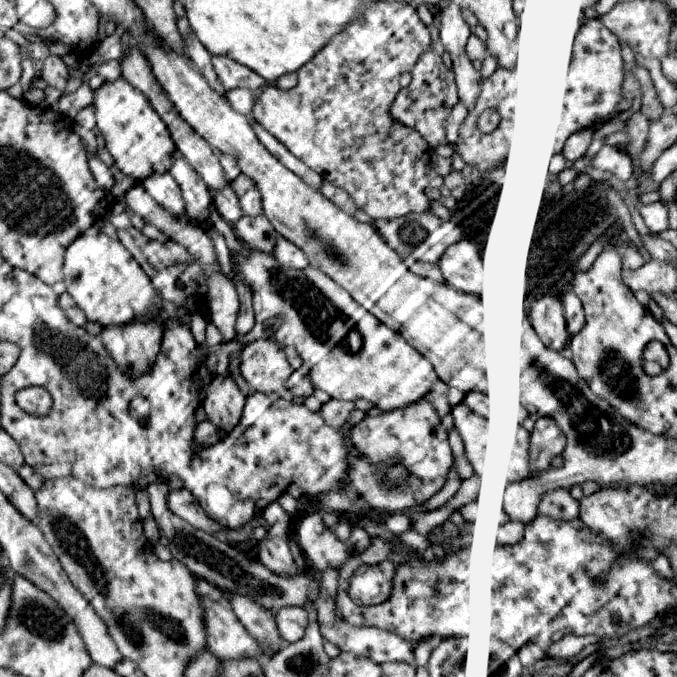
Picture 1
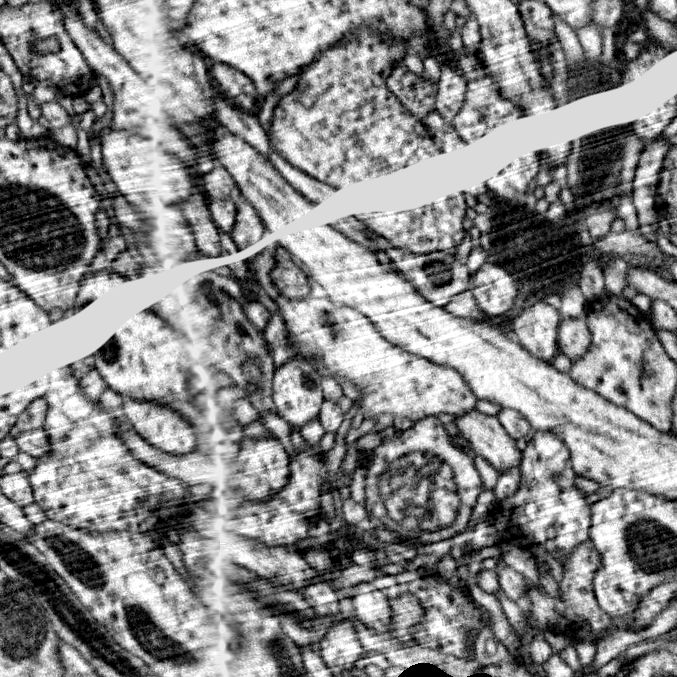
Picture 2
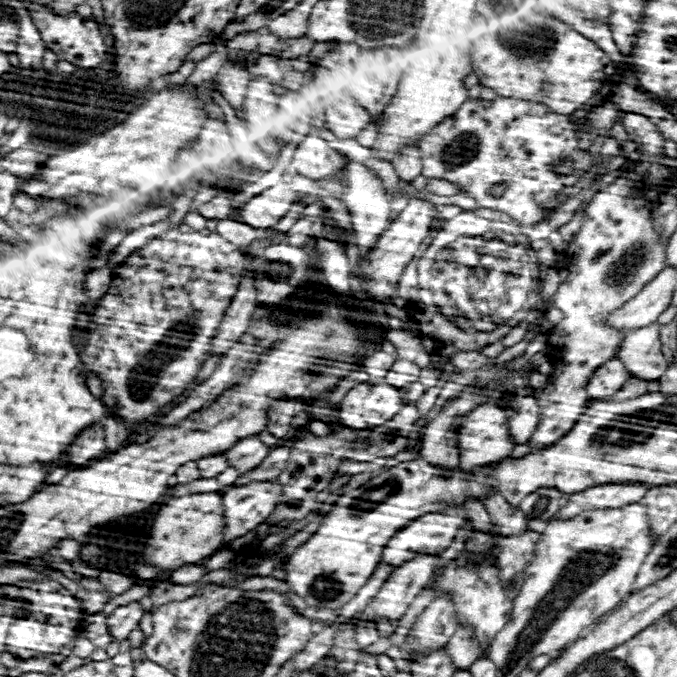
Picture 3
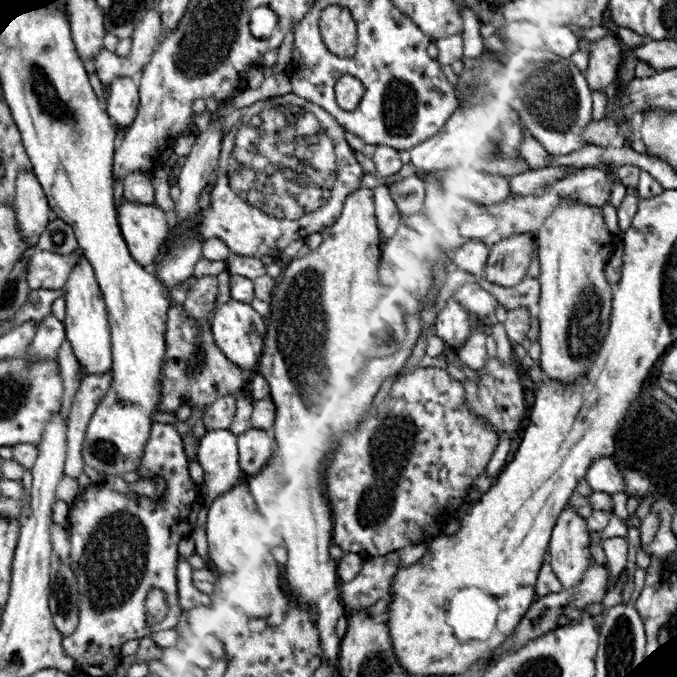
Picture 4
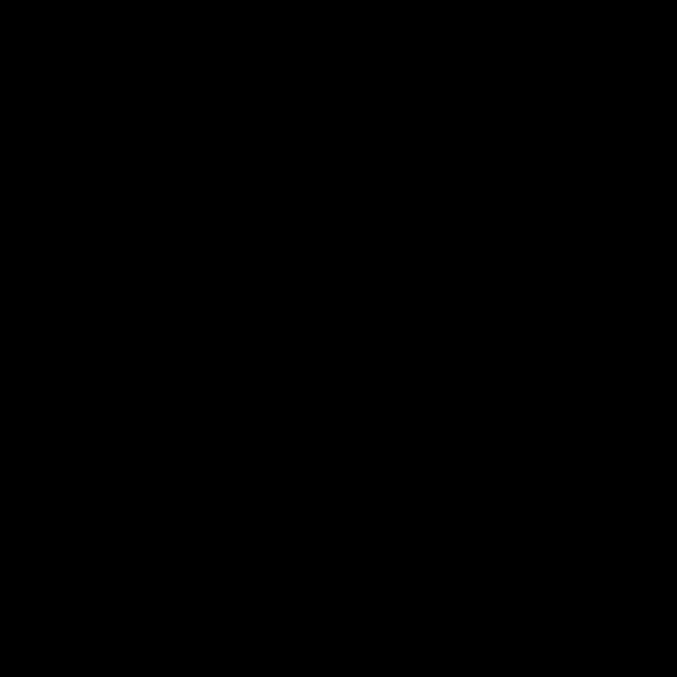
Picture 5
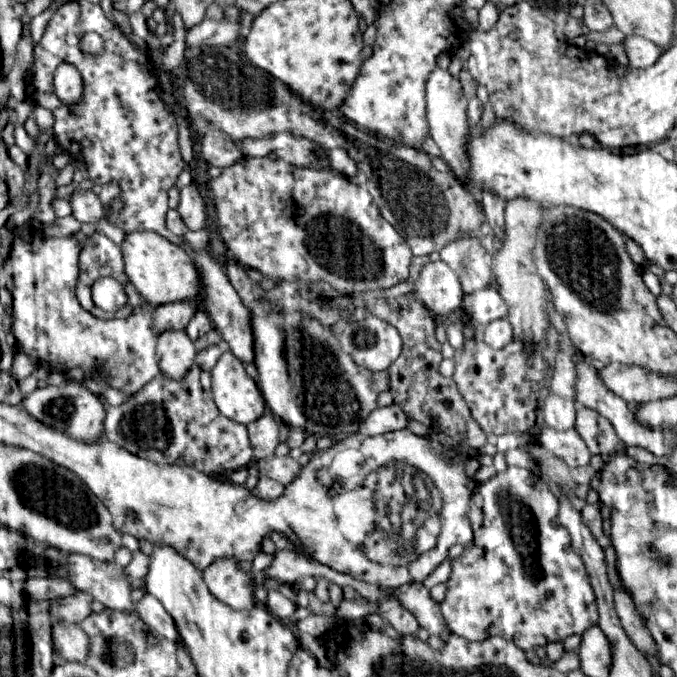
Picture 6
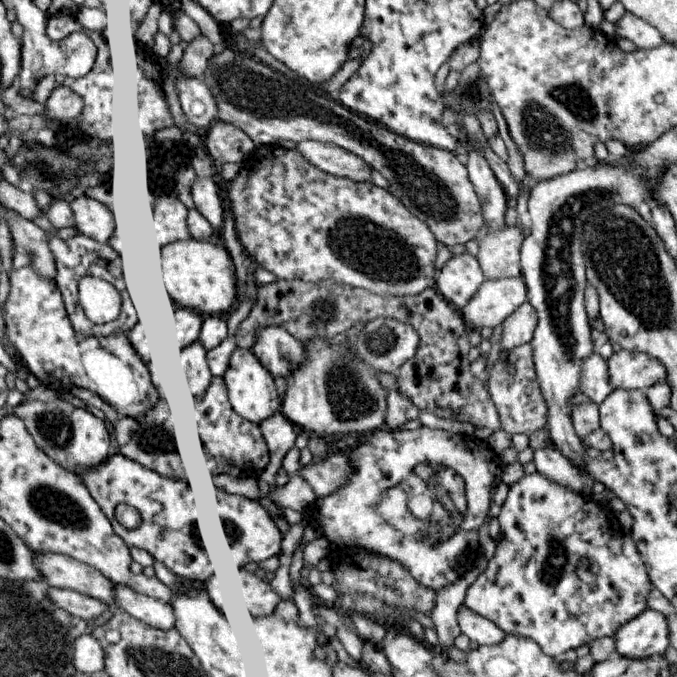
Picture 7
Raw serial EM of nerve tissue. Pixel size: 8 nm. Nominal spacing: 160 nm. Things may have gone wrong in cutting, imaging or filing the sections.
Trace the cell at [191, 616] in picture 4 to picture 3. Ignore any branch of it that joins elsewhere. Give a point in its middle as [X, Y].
[121, 622]

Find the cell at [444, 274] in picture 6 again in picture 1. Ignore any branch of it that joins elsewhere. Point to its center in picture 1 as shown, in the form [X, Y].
[462, 269]

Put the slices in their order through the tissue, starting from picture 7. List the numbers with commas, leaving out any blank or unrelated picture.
7, 6, 4, 3, 2, 1

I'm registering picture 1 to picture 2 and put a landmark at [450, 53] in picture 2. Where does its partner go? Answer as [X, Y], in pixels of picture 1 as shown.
[462, 60]

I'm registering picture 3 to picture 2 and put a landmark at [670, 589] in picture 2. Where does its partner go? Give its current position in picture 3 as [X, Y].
[578, 36]

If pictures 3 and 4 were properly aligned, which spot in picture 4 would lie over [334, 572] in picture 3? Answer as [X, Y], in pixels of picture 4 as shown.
[116, 447]

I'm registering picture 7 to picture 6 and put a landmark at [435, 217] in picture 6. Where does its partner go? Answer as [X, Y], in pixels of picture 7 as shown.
[453, 209]

